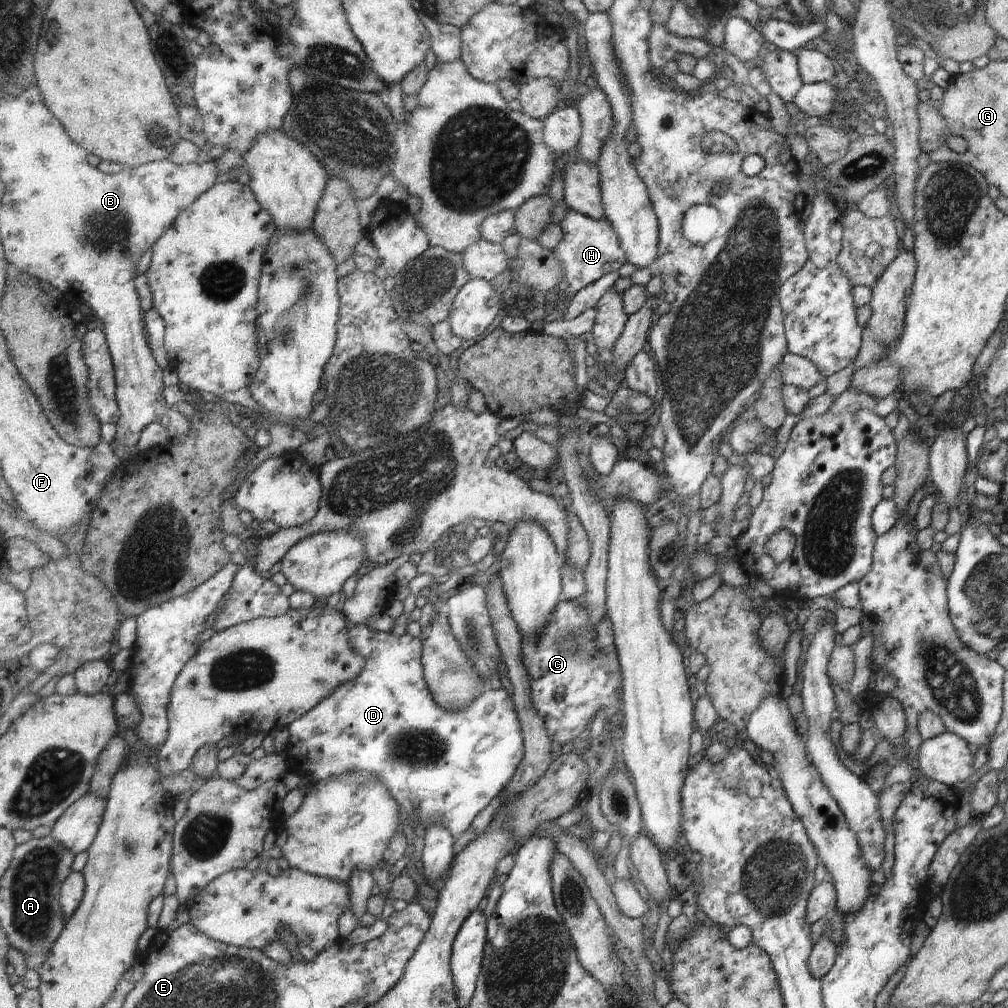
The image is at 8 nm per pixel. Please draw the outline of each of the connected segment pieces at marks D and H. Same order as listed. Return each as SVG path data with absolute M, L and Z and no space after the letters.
M355 625L351 628L350 639L352 640L354 649L362 654L367 660L364 672L351 681L347 685L343 685L327 697L315 709L310 710L303 718L292 722L288 726L290 734L287 743L286 753L288 758L289 771L294 771L300 777L312 777L312 781L319 783L320 781L327 781L333 777L339 777L345 773L355 773L362 771L363 773L371 773L376 775L378 779L385 783L394 799L400 806L400 822L401 826L406 830L412 829L420 830L422 827L430 827L441 823L452 832L455 838L459 838L463 832L469 830L469 826L473 824L473 820L499 796L505 789L505 786L511 782L511 778L517 772L517 768L521 764L524 757L524 734L522 731L522 724L516 711L516 704L509 700L509 694L502 688L499 690L488 689L483 694L480 694L469 706L464 709L447 710L436 702L436 698L432 695L432 690L424 677L424 640L421 636L415 637L411 634L404 633L401 636L395 636L391 631L374 631L368 625Z
M569 208L560 225L564 230L564 239L554 251L560 263L563 263L566 277L558 286L559 299L568 302L579 290L583 290L583 287L597 282L605 274L619 270L628 263L628 256L623 250L619 235L606 218L594 219Z

